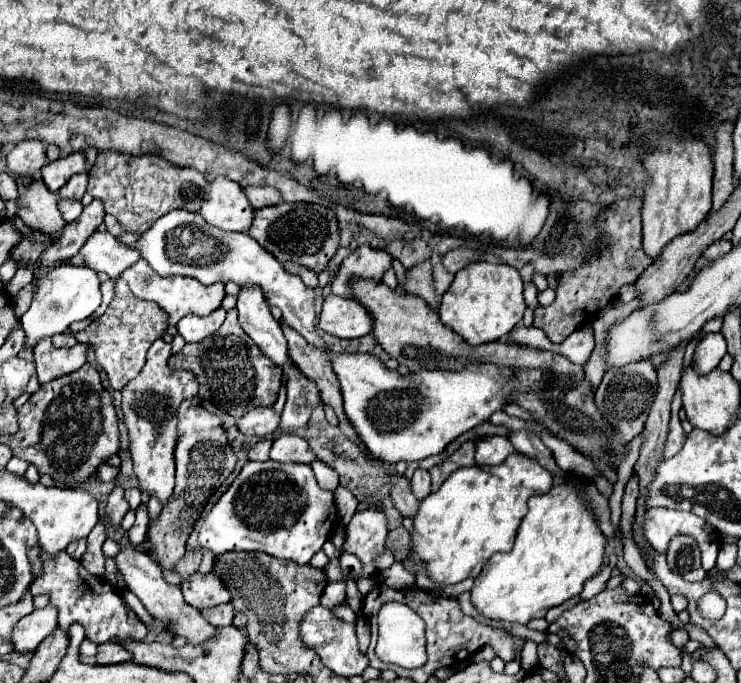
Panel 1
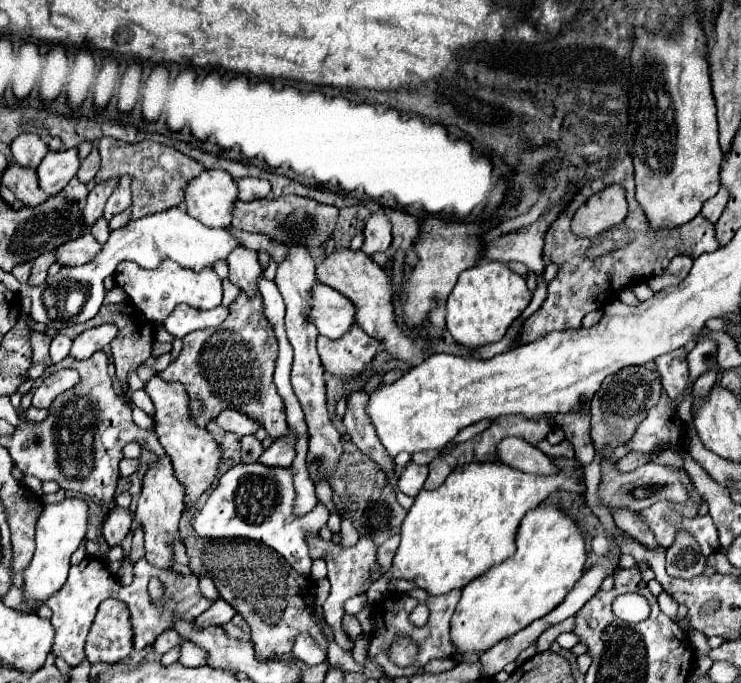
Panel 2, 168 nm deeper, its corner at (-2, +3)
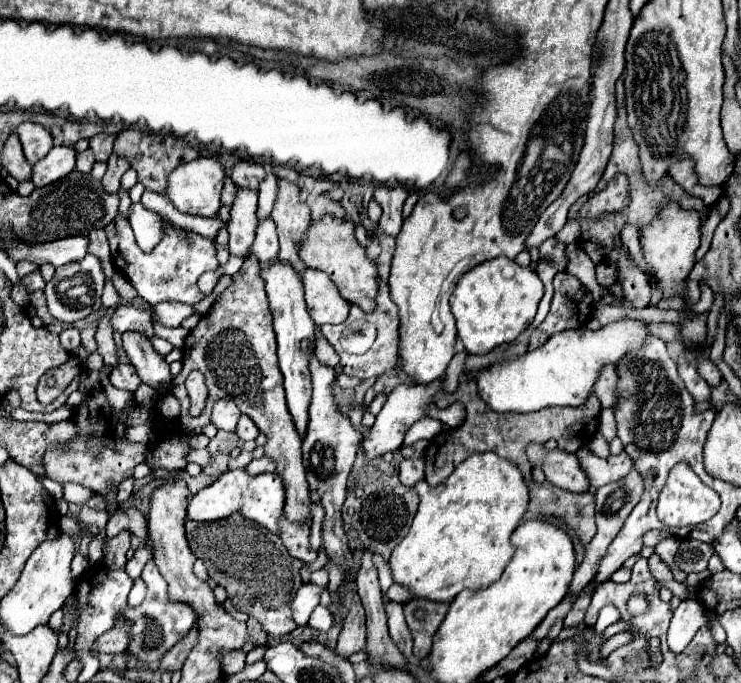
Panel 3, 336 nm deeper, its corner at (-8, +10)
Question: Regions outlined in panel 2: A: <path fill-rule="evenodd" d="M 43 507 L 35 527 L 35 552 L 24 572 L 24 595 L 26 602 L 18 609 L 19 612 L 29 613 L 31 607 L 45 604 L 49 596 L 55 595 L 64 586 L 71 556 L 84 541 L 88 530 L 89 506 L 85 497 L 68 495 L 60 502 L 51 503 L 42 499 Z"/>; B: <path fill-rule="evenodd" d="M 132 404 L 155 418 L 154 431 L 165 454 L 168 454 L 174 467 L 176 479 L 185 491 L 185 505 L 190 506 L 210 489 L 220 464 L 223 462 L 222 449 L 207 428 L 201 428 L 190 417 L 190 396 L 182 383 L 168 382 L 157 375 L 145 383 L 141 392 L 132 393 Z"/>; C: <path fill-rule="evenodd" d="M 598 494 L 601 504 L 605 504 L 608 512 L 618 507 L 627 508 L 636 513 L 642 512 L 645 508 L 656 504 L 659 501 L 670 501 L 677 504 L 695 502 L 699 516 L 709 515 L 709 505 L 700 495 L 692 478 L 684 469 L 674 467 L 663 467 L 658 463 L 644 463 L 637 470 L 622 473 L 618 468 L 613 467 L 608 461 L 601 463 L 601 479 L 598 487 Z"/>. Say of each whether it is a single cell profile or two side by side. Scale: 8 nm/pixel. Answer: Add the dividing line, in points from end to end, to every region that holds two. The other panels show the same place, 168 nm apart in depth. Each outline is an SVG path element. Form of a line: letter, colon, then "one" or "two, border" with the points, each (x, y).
A: one
B: two, border (141, 391), (151, 400), (154, 415)
C: one

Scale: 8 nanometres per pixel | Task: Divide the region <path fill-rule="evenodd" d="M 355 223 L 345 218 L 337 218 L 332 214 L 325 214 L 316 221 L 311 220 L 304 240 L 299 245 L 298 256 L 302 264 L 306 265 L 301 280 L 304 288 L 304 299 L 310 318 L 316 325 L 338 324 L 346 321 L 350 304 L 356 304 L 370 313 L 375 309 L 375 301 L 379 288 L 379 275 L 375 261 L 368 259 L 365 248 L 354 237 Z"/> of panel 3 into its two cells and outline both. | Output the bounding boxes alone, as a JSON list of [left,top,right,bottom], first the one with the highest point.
[[298,214,379,313],[301,268,350,326]]

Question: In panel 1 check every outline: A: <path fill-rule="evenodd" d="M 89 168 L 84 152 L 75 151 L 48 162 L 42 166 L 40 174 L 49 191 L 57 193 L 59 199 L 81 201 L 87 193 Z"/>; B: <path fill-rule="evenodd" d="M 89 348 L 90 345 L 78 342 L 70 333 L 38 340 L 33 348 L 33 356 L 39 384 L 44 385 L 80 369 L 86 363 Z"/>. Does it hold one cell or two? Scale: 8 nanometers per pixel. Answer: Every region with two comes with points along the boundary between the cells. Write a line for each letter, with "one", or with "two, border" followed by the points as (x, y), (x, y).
A: two, border (86, 172), (79, 171), (75, 173), (57, 192)
B: two, border (51, 338), (50, 342), (56, 347), (70, 346), (79, 342)

